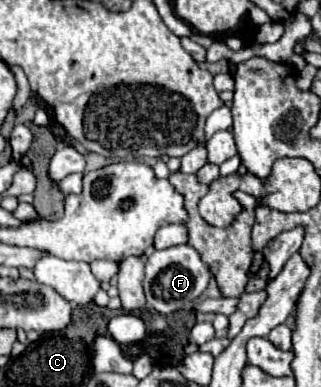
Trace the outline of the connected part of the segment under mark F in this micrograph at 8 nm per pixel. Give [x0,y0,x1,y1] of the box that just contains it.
[144,246,210,314]

